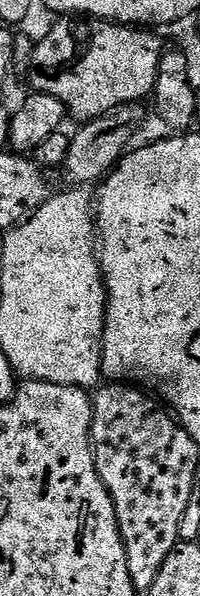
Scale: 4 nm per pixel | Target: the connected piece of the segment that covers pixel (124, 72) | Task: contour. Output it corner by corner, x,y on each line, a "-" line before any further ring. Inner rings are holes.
62,18
43,41
35,43
35,57
28,75
28,82
35,93
43,92
64,102
67,113
78,122
94,120
105,112
112,112
123,104
137,104
153,93
156,70
164,45
153,36
153,31
138,26
116,24
93,18

